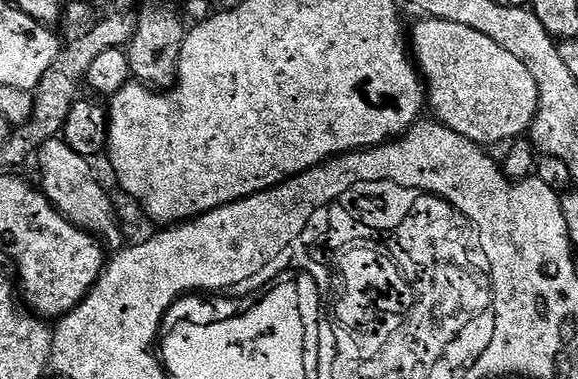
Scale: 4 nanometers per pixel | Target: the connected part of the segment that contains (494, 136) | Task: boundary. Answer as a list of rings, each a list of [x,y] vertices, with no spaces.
[[[422,16],[420,20],[421,22],[414,27],[413,33],[411,29],[411,56],[424,80],[427,90],[427,105],[431,113],[432,109],[434,113],[432,113],[432,116],[440,124],[446,125],[451,131],[471,139],[475,144],[482,147],[497,145],[500,141],[513,143],[518,139],[524,138],[530,132],[533,117],[537,114],[541,99],[539,87],[535,83],[535,75],[531,75],[531,71],[527,71],[527,67],[523,67],[523,63],[519,63],[519,59],[515,59],[515,55],[511,55],[511,51],[506,51],[504,47],[499,47],[499,43],[495,43],[495,39],[487,39],[487,35],[483,35],[483,31],[475,31],[475,27],[463,27],[463,23],[451,23],[447,19],[439,19],[438,17]]]

